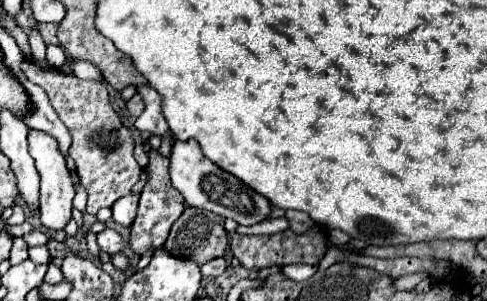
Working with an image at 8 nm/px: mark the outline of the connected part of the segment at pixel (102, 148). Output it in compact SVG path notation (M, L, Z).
M23 62L21 70L31 82L39 84L47 92L51 106L71 132L73 144L69 148L69 156L75 160L77 176L89 194L87 212L97 214L101 208L113 206L121 196L131 194L131 188L139 182L143 168L133 158L135 142L129 128L121 124L117 112L109 104L107 86L99 80L79 80L77 76L69 78L59 70L41 70L33 62Z

